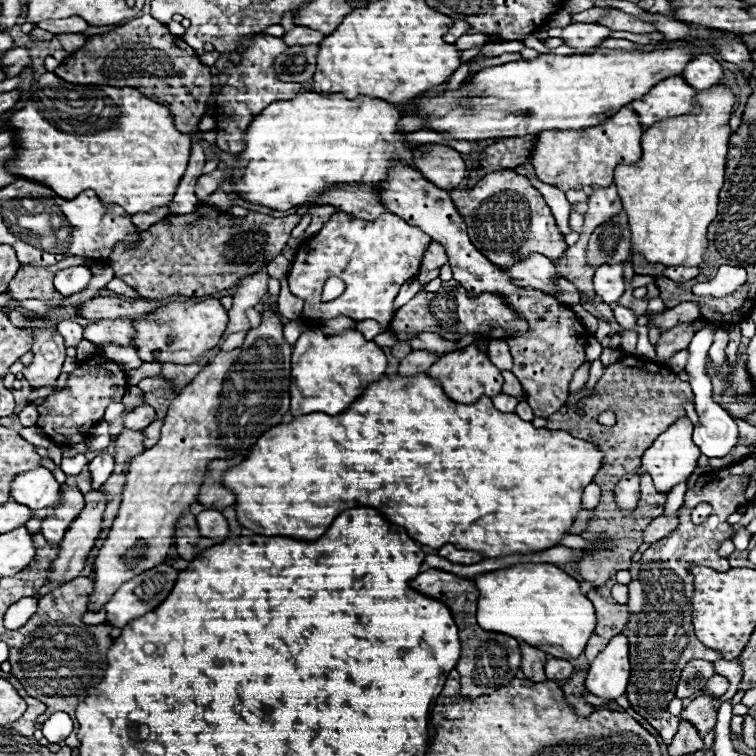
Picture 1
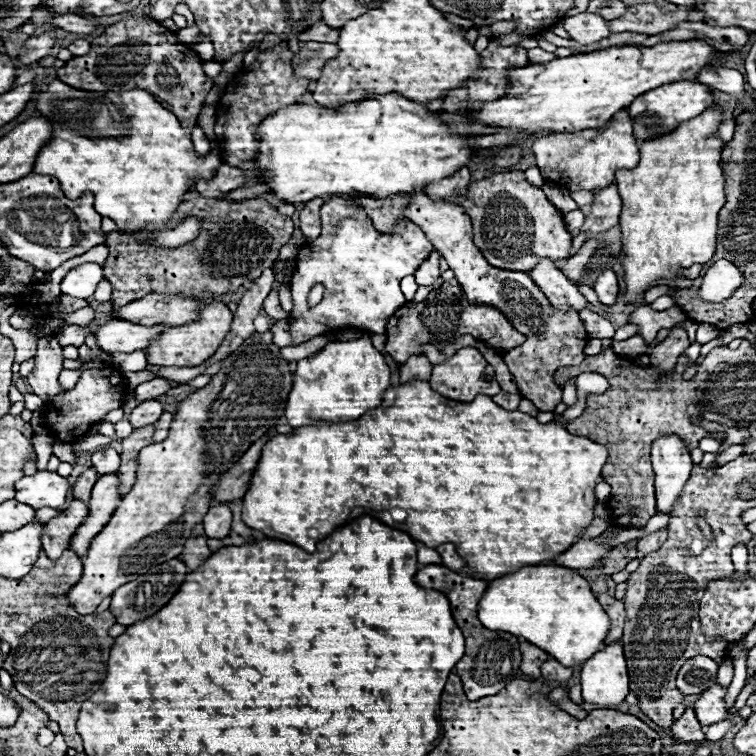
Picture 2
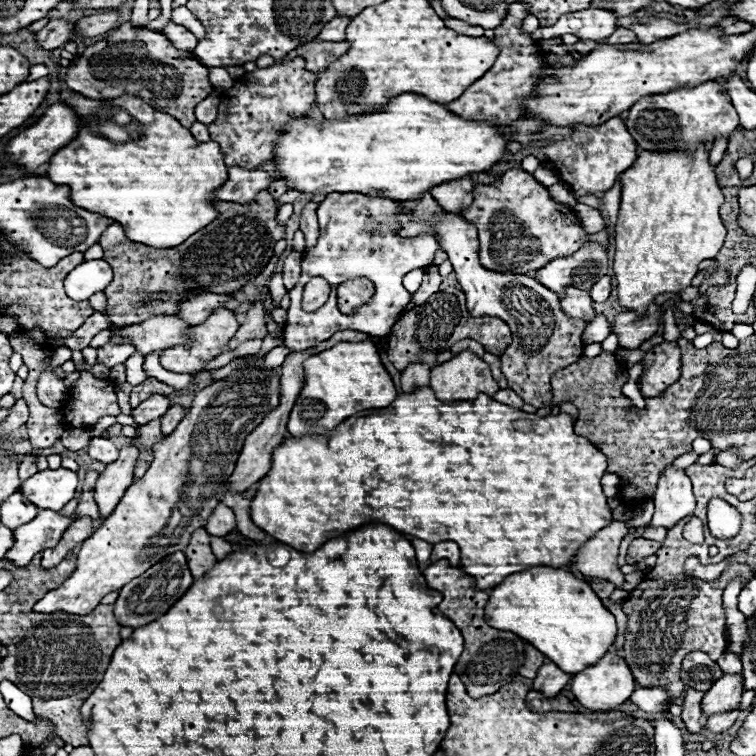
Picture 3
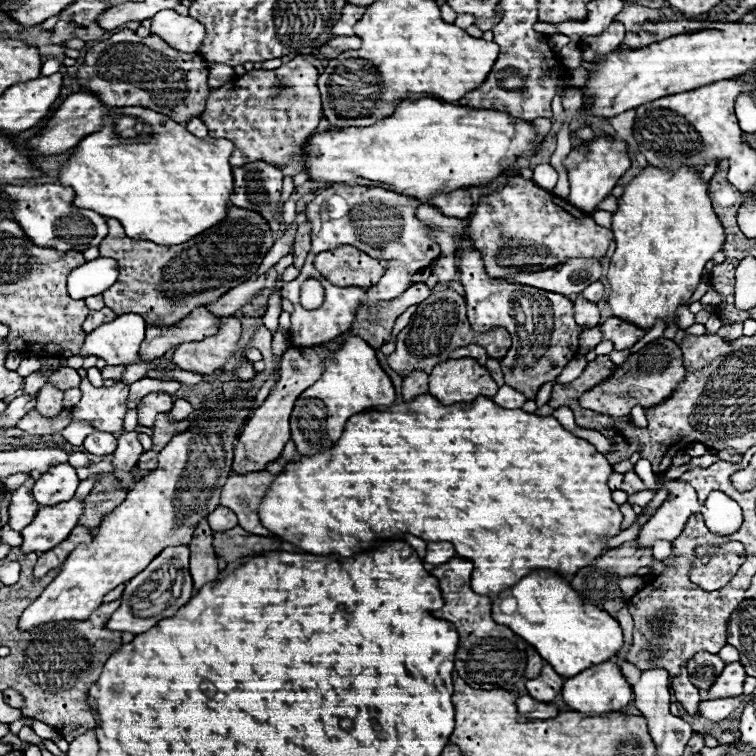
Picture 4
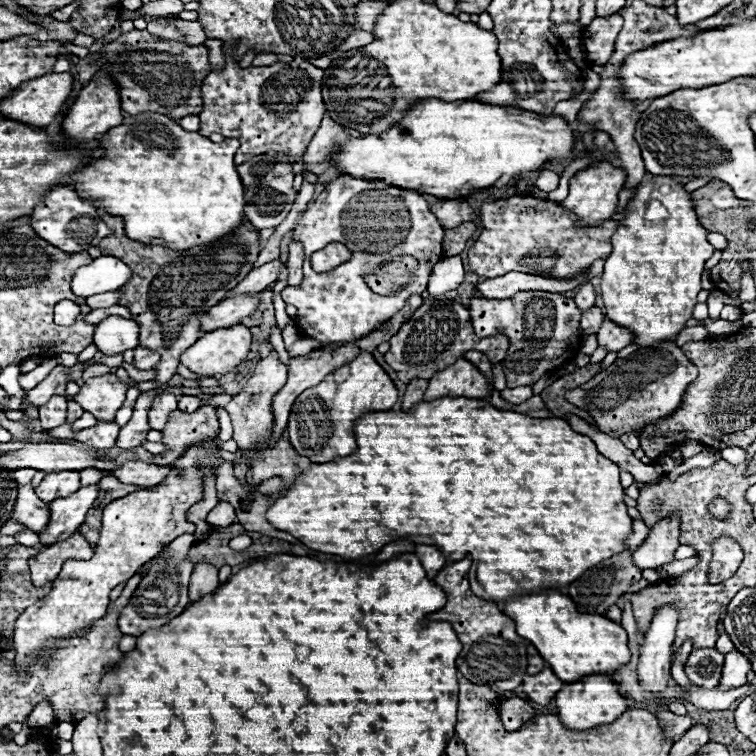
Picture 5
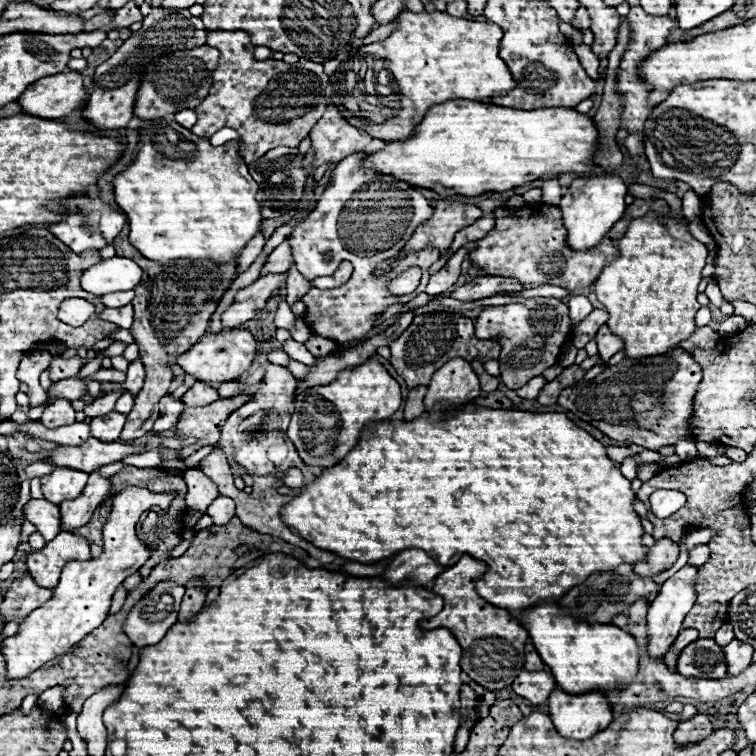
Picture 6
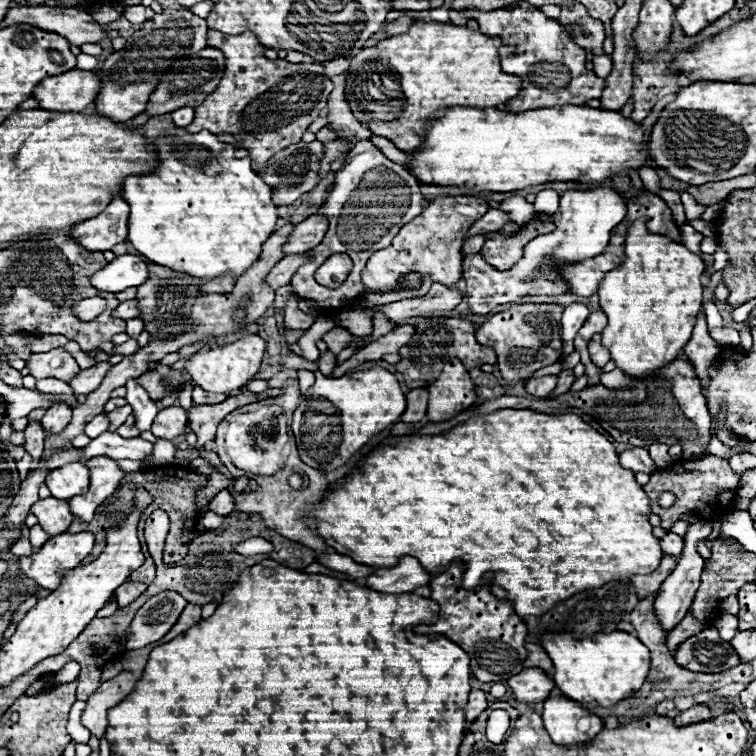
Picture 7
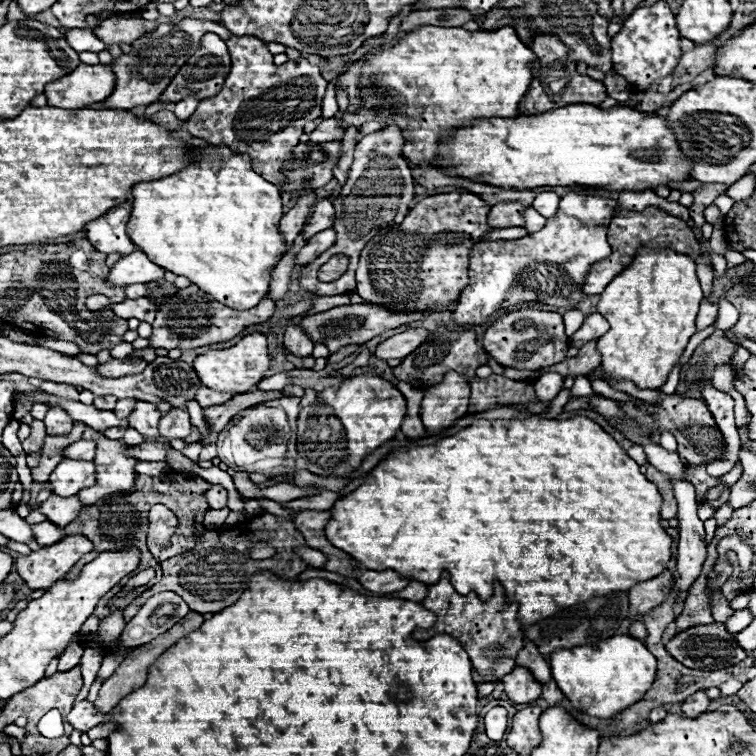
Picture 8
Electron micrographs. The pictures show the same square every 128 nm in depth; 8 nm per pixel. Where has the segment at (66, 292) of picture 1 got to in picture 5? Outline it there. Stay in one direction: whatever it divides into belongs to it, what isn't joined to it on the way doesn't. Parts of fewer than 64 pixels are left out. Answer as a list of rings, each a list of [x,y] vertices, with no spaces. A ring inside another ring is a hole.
[[[100,256],[92,264],[78,268],[72,278],[72,292],[76,296],[94,296],[120,290],[132,278],[132,270],[116,256]]]

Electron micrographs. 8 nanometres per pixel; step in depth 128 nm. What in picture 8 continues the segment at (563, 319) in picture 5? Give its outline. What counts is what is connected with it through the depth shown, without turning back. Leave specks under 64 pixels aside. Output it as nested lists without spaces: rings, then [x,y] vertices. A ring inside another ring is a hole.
[[[528,308],[498,318],[482,336],[482,344],[484,350],[502,366],[510,366],[518,370],[538,370],[544,366],[558,364],[560,360],[566,360],[568,336],[564,334],[562,316],[558,312]]]

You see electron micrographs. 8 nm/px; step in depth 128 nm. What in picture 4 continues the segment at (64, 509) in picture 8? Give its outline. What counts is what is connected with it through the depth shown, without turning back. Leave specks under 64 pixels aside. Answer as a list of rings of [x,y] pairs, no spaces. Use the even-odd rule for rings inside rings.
[[[28,478],[18,490],[14,490],[12,494],[12,502],[10,502],[10,528],[12,530],[22,530],[30,524],[30,520],[34,520],[40,504],[36,504],[34,496],[32,496],[32,484],[34,480]]]

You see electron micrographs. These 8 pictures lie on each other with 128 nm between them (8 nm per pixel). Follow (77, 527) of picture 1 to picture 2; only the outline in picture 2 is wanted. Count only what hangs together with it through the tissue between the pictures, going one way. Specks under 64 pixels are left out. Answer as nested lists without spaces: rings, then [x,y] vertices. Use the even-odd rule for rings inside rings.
[[[112,472],[108,476],[100,476],[94,484],[94,490],[92,490],[90,516],[72,536],[70,550],[74,550],[78,556],[84,556],[90,546],[90,540],[104,528],[104,524],[108,524],[112,512],[118,508],[118,502],[120,502],[118,472]]]

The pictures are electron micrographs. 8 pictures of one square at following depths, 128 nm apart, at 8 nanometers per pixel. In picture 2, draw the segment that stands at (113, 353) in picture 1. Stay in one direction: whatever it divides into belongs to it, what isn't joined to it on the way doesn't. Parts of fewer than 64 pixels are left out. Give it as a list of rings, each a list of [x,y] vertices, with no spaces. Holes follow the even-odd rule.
[[[142,350],[130,352],[130,354],[122,354],[122,352],[114,352],[114,362],[122,372],[138,372],[146,368],[146,354]]]

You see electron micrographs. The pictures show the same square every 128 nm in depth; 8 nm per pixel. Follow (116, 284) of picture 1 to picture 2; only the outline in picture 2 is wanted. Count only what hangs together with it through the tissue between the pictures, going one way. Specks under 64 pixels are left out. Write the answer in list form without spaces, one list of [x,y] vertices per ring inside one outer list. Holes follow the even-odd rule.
[[[102,280],[94,292],[94,300],[96,302],[108,302],[110,300],[110,294],[112,294],[112,286],[108,280]]]

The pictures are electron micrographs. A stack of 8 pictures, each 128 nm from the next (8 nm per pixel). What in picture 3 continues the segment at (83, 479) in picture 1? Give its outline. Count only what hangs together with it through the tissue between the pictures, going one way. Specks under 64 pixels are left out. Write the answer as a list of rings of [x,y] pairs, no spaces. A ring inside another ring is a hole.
[[[88,472],[86,474],[84,486],[82,486],[82,498],[80,498],[78,508],[76,508],[76,516],[90,516],[96,524],[100,524],[100,510],[94,502],[94,484],[96,484],[98,476],[100,476],[98,472]]]

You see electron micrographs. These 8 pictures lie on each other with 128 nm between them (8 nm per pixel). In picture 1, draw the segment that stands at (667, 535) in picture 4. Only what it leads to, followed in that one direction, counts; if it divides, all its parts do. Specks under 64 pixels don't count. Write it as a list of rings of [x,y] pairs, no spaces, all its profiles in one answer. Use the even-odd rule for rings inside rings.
[[[688,418],[676,420],[666,432],[662,432],[656,442],[644,452],[642,456],[642,468],[644,472],[648,472],[654,480],[654,486],[660,494],[670,492],[676,484],[684,482],[696,468],[696,460],[700,456],[700,450],[696,448],[696,444],[692,442],[692,422]]]

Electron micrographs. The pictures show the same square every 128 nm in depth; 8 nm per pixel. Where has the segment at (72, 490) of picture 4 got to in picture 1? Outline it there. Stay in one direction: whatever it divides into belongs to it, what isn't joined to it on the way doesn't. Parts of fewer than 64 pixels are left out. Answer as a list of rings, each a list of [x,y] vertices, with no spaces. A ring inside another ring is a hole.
[[[34,468],[12,480],[12,498],[30,510],[56,506],[60,502],[60,484],[48,468]]]

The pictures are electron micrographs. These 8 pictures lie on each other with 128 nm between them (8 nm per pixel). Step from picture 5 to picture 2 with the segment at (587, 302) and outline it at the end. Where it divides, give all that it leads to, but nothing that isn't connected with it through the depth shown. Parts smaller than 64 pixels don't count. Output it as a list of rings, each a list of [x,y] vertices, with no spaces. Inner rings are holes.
[[[606,270],[594,284],[594,290],[598,294],[598,300],[606,306],[616,302],[618,296],[618,282],[616,282],[616,274],[612,270]]]

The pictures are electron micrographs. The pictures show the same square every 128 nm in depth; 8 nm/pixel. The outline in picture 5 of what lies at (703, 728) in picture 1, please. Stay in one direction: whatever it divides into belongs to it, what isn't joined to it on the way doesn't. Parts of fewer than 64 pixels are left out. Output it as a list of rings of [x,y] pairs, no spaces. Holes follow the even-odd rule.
[[[732,650],[726,654],[726,662],[724,662],[724,668],[722,668],[722,680],[720,680],[720,690],[728,690],[728,688],[738,688],[738,686],[744,686],[746,684],[746,674],[750,672],[752,664],[750,660]]]

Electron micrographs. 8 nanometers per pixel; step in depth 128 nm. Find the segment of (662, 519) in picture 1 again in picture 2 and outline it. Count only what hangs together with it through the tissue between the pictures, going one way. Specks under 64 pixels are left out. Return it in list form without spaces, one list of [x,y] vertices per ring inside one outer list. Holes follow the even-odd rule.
[[[660,530],[660,532],[654,532],[654,534],[650,534],[650,536],[644,536],[644,538],[640,538],[638,540],[638,544],[636,544],[636,548],[638,548],[638,552],[640,554],[650,554],[650,552],[656,552],[656,550],[660,550],[660,546],[666,542],[666,530]]]

